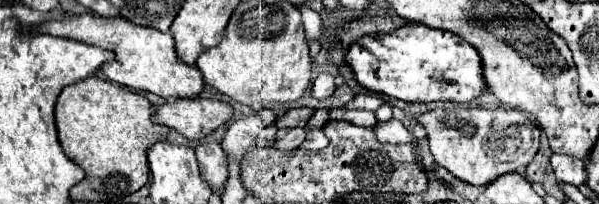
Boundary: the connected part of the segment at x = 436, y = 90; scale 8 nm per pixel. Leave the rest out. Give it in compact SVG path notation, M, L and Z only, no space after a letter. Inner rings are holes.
M404 25L384 37L362 37L348 49L346 61L362 87L400 101L470 103L486 91L480 53L462 37L426 25Z

